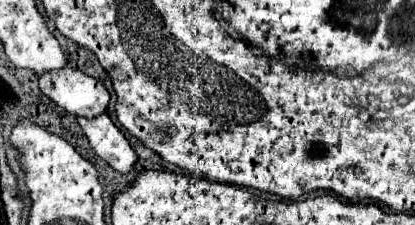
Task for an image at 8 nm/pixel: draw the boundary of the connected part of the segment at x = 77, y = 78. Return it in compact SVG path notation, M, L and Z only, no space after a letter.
M60 68L58 72L44 72L38 78L40 90L60 108L74 116L94 118L106 112L110 94L104 84L76 68Z

